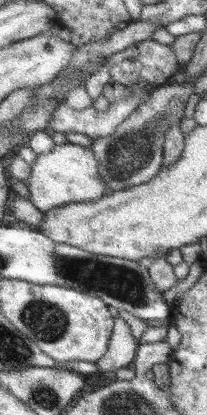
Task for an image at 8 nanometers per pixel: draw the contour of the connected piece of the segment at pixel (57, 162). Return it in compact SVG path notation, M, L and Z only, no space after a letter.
M69 142L55 144L53 150L47 154L37 154L37 158L31 164L31 174L26 186L29 189L29 201L44 213L71 202L95 201L111 192L103 183L99 159L95 157L94 150Z

